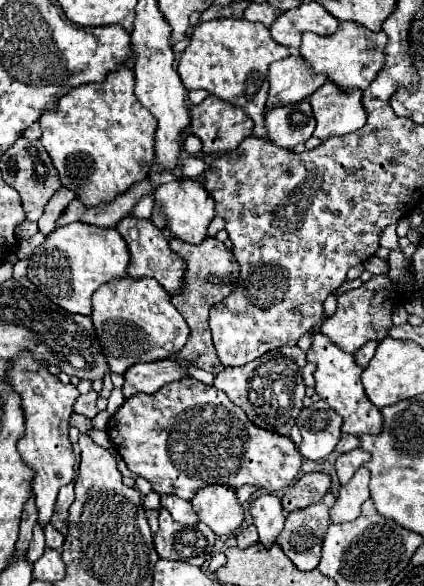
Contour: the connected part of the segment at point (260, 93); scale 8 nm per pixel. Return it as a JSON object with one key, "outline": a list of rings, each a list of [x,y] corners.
{"outline":[[[212,19],[208,23],[198,23],[194,27],[192,41],[178,61],[178,73],[188,91],[204,89],[210,95],[216,95],[232,105],[244,107],[246,113],[254,119],[254,137],[268,139],[266,125],[264,125],[264,107],[266,107],[266,97],[268,97],[268,67],[270,63],[280,61],[288,55],[290,55],[290,49],[284,45],[276,45],[276,41],[272,41],[270,37],[268,27],[260,23],[248,23],[246,19]]]}

